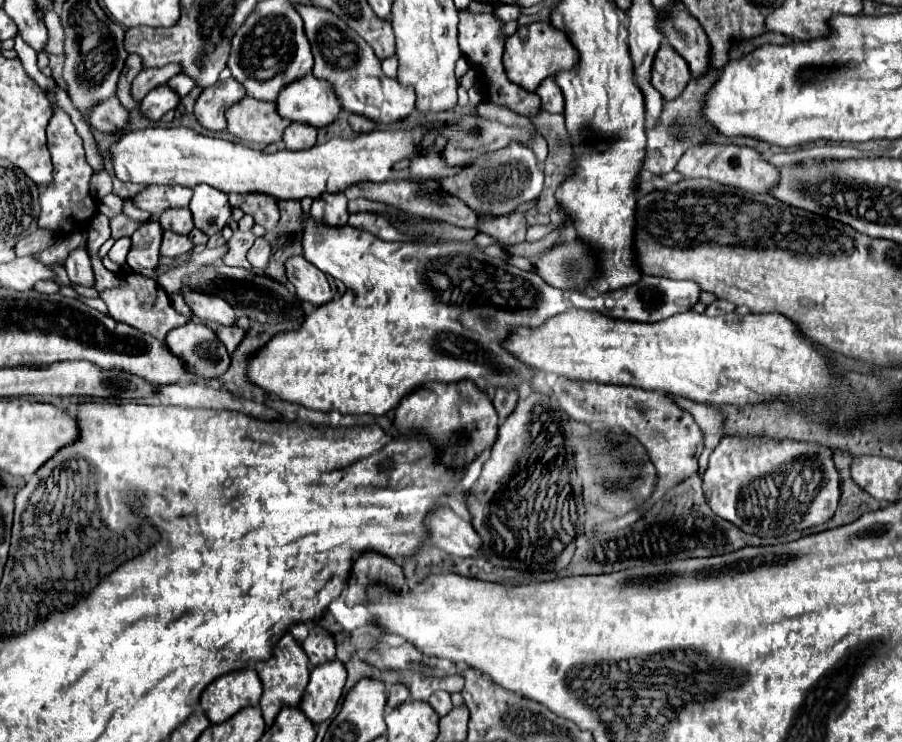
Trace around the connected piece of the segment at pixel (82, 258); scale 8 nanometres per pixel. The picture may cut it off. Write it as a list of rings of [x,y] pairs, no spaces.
[[[81,246],[81,248],[75,248],[73,252],[69,252],[69,256],[65,260],[65,270],[67,270],[71,282],[83,284],[83,286],[93,286],[95,276],[91,272],[87,246]]]

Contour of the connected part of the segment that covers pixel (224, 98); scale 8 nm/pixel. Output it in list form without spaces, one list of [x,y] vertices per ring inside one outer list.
[[[229,78],[227,82],[217,82],[211,88],[205,88],[195,104],[195,116],[199,124],[211,132],[219,132],[227,128],[225,110],[245,98],[245,88]]]

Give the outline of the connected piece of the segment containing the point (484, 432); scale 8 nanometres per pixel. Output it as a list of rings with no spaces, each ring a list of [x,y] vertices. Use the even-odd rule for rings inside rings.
[[[471,380],[461,382],[427,382],[415,392],[407,394],[395,414],[395,426],[401,434],[423,432],[439,448],[439,458],[457,472],[463,472],[485,448],[497,440],[499,418],[487,392],[475,388]]]

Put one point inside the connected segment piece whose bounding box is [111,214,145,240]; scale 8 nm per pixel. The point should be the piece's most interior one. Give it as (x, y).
(121, 225)

